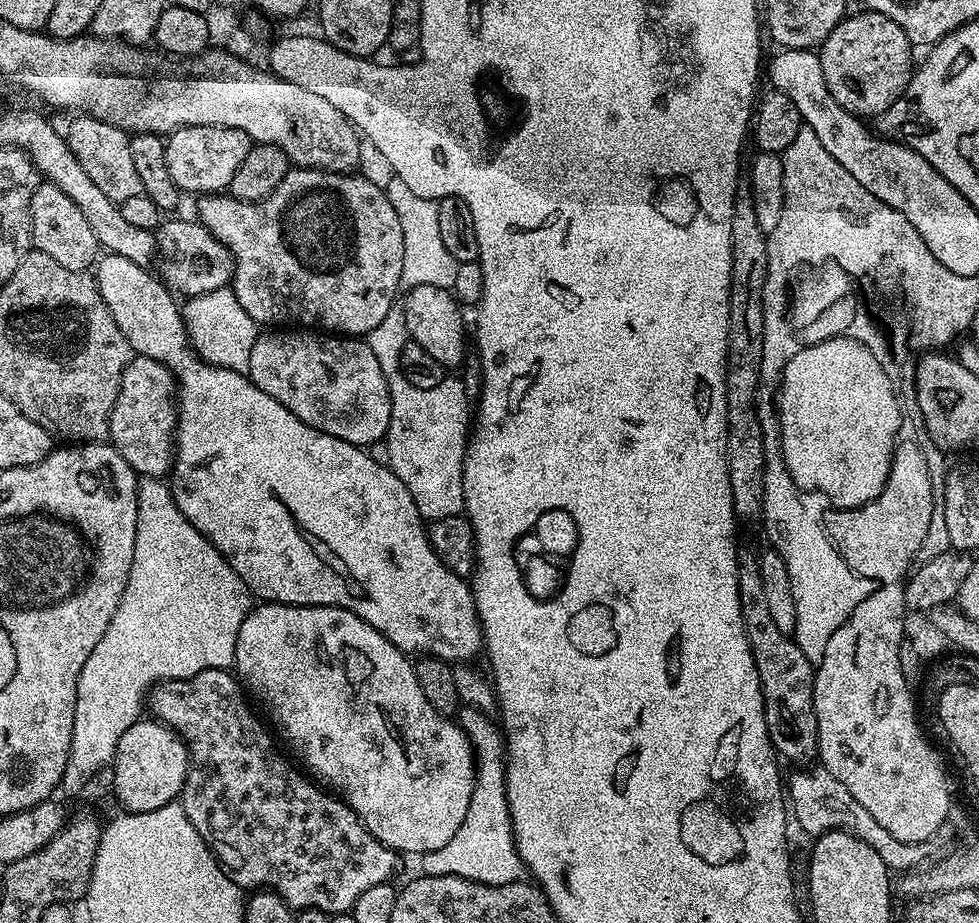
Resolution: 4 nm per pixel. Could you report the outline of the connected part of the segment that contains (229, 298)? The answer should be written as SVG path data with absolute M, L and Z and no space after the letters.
M231 287L189 297L181 305L181 316L189 343L201 359L208 364L234 370L236 373L248 373L250 353L259 336L260 328L256 320L250 318L250 314L239 305Z

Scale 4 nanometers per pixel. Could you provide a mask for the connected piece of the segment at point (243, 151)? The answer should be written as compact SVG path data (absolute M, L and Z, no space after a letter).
M185 124L164 141L166 167L170 170L170 178L174 178L181 193L220 194L231 189L234 174L238 174L238 166L242 166L246 154L250 154L253 143L242 130L230 126Z

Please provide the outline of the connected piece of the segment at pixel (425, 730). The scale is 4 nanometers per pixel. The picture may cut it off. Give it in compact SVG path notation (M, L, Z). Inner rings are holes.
M260 602L242 622L242 630L238 630L234 672L241 685L268 707L268 712L272 715L273 722L280 727L281 734L292 743L293 750L300 755L299 763L309 773L317 772L321 776L319 779L329 789L337 793L344 792L340 793L344 803L352 807L354 814L364 823L366 830L370 830L375 840L382 842L387 848L393 848L397 854L404 854L404 852L423 854L446 846L446 842L454 838L458 826L462 826L462 818L466 818L466 806L470 806L470 798L476 785L476 754L472 751L467 733L459 723L455 719L443 716L438 709L430 706L430 702L426 702L426 694L416 677L413 661L408 660L411 659L406 658L405 653L400 652L398 646L394 646L394 642L390 642L382 633L374 630L370 622L358 618L345 608L338 606L299 608L293 604Z

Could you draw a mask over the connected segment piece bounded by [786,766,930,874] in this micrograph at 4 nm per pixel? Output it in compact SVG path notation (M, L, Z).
M812 766L809 772L796 772L786 780L786 800L790 805L791 815L794 817L794 824L801 828L809 838L815 838L827 832L845 832L870 846L870 850L875 850L878 858L886 862L886 866L893 873L903 874L911 872L917 866L923 865L930 850L928 844L911 844L910 842L898 842L894 834L882 830L878 826L869 812L867 812L858 801L854 794L834 778L822 766Z

